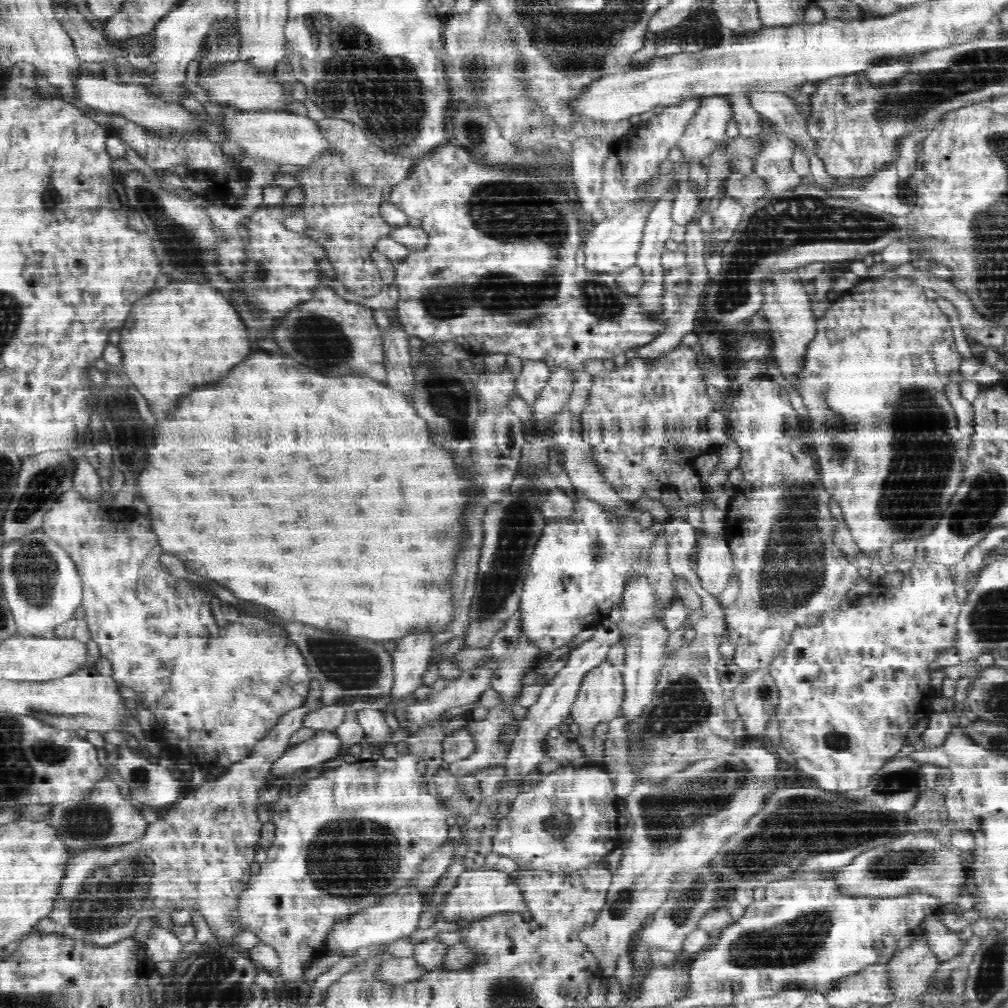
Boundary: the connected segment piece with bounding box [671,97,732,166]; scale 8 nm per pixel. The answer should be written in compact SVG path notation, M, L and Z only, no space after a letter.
M706 97L702 107L684 128L671 155L674 164L698 162L709 155L725 138L727 121L732 117L728 103L722 97Z

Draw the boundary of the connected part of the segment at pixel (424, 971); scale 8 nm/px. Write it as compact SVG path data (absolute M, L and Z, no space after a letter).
M402 956L392 957L380 961L379 974L388 983L402 984L408 981L418 980L422 976L428 976L431 970L420 965L418 957Z

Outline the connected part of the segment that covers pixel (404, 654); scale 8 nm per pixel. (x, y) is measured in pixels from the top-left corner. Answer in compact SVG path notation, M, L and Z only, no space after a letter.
M405 636L398 639L396 648L391 652L393 662L393 683L387 696L392 702L406 702L414 692L424 685L429 657L434 648L432 636Z

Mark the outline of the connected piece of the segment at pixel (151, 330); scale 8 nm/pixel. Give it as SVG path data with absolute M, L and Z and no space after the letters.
M176 282L164 290L151 292L152 296L140 299L121 327L119 342L122 347L122 365L128 380L144 394L154 416L162 422L176 412L180 402L196 388L224 380L234 366L244 362L252 354L252 342L246 322L240 318L236 306L226 300L218 290L202 288L192 282Z

